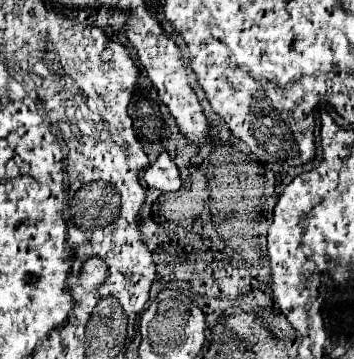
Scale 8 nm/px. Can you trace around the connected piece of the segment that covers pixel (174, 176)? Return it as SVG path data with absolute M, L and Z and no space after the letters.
M163 152L143 174L149 188L157 188L161 192L175 192L181 188L179 168L171 160L169 152Z

